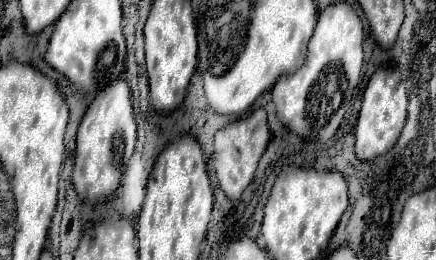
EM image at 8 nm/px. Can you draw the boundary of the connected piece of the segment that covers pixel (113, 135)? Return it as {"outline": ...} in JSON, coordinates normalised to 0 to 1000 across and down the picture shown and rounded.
{"outline":[[[275,292],[266,315],[257,315],[248,338],[220,362],[179,485],[165,700],[188,769],[220,777],[234,762],[252,762],[266,738],[280,646],[303,600],[307,546],[312,546],[312,462],[303,431],[298,338],[289,308]]]}

